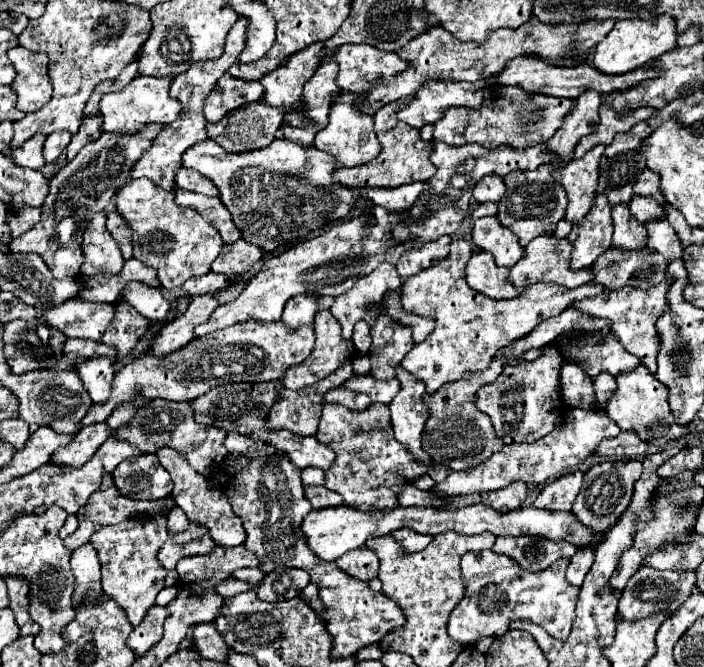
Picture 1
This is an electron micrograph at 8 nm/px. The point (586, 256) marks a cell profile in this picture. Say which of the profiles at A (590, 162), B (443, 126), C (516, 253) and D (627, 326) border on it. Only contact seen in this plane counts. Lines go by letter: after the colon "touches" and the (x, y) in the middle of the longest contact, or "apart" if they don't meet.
A: touches (587, 212)
B: apart
C: apart
D: apart

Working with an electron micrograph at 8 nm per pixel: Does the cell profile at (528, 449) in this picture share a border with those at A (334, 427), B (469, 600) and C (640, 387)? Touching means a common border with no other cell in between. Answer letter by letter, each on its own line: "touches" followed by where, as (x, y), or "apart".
A: touches (444, 478)
B: apart
C: touches (614, 421)

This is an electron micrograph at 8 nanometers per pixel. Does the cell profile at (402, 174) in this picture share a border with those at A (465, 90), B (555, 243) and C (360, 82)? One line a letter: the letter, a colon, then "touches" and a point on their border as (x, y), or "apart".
A: touches (409, 124)
B: apart
C: apart

